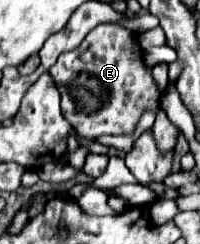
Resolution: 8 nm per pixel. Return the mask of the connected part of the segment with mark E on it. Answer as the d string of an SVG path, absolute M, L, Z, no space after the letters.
M98 25L92 29L82 45L74 51L62 53L56 65L50 69L56 87L62 95L62 113L84 139L96 139L98 135L128 135L136 129L144 111L154 111L154 137L170 149L176 143L178 129L170 123L164 111L160 111L160 89L152 77L152 69L144 63L138 49L138 35L132 29L120 25Z

